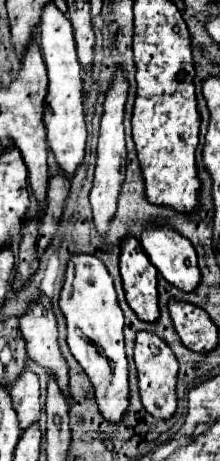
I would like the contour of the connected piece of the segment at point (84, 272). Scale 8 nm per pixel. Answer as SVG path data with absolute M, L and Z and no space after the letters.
M73 253L67 263L59 309L67 321L67 343L95 387L99 411L117 423L127 411L127 357L123 349L123 313L117 303L113 279L103 261L91 253Z

